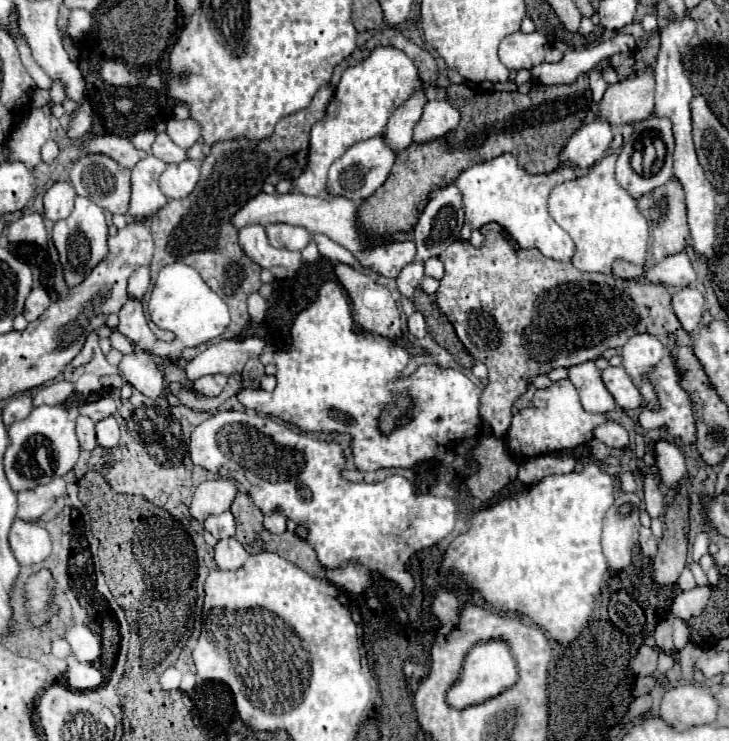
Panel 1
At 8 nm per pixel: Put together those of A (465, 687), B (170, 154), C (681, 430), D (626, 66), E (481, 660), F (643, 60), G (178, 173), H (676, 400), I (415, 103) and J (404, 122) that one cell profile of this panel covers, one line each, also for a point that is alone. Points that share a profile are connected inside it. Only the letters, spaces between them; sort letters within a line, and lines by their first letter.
A E
B
C H
D
F
G
I J

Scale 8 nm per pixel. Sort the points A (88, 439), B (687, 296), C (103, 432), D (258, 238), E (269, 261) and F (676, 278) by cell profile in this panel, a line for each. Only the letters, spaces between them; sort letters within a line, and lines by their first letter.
A
B
C
D E
F

